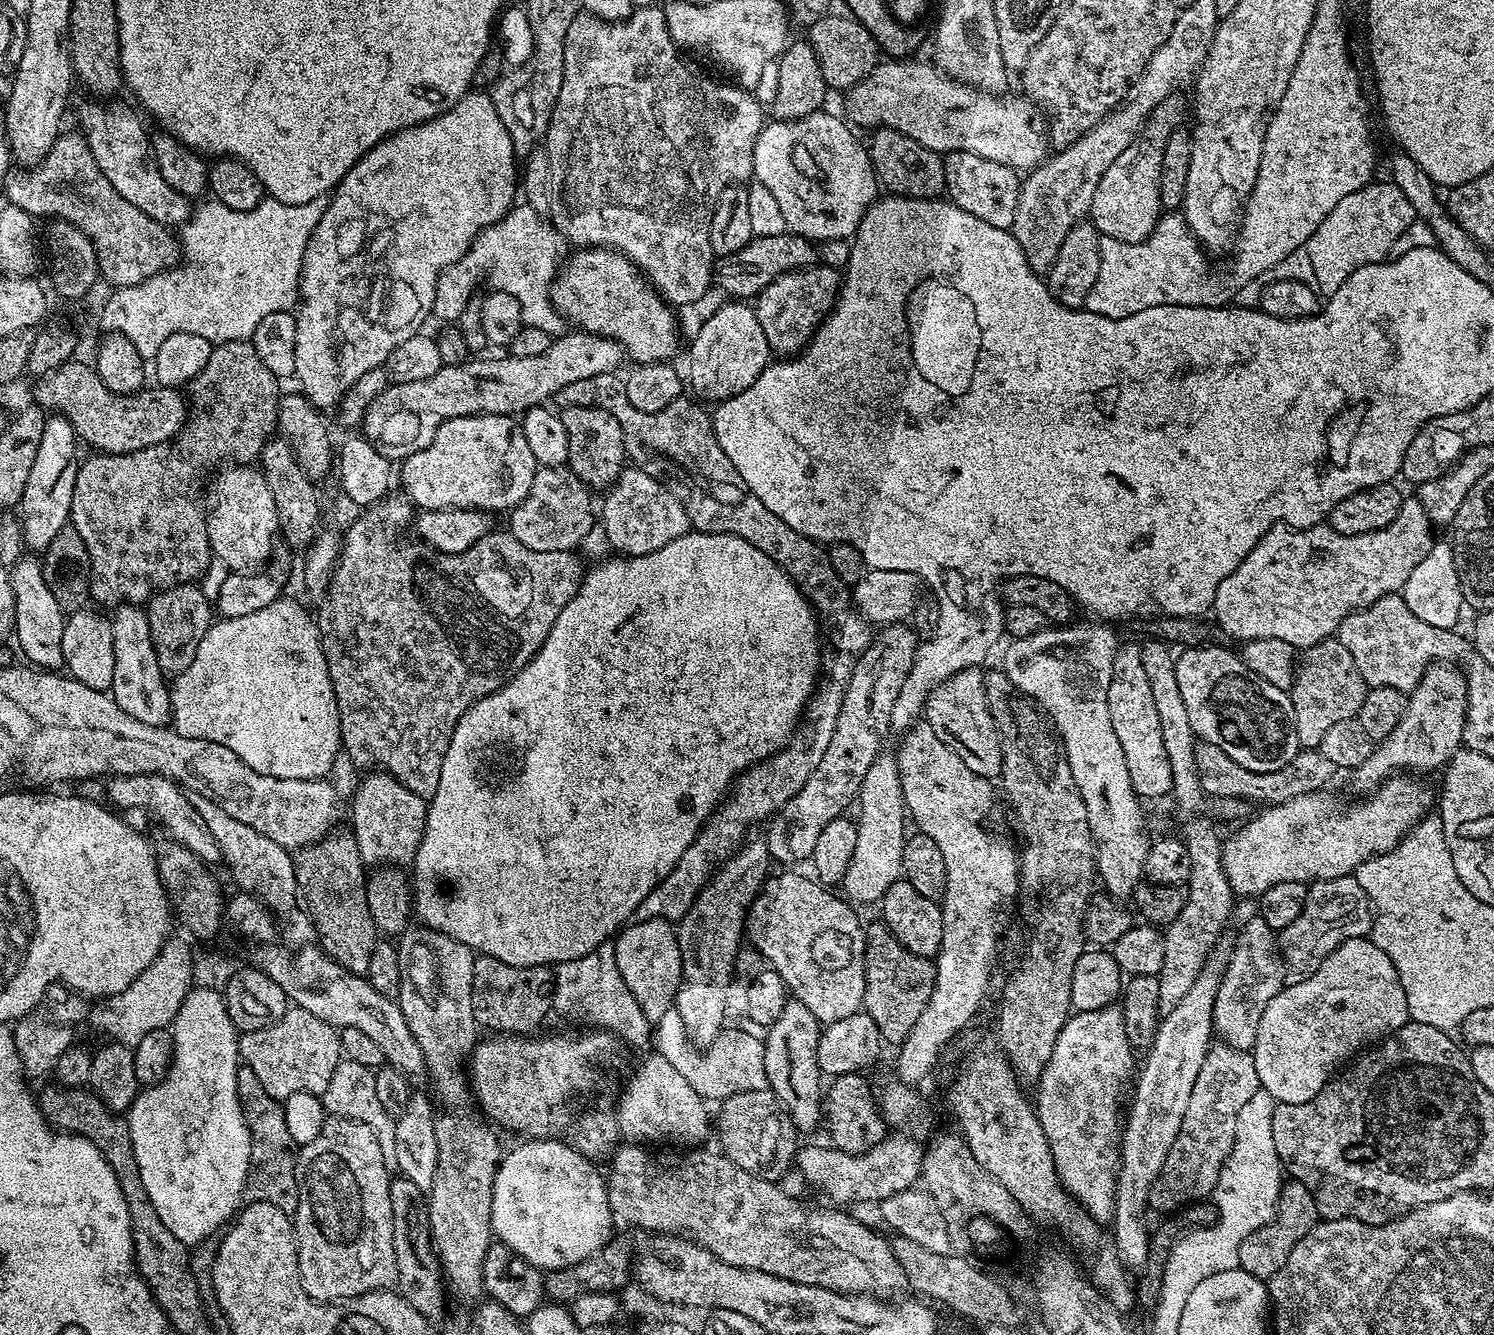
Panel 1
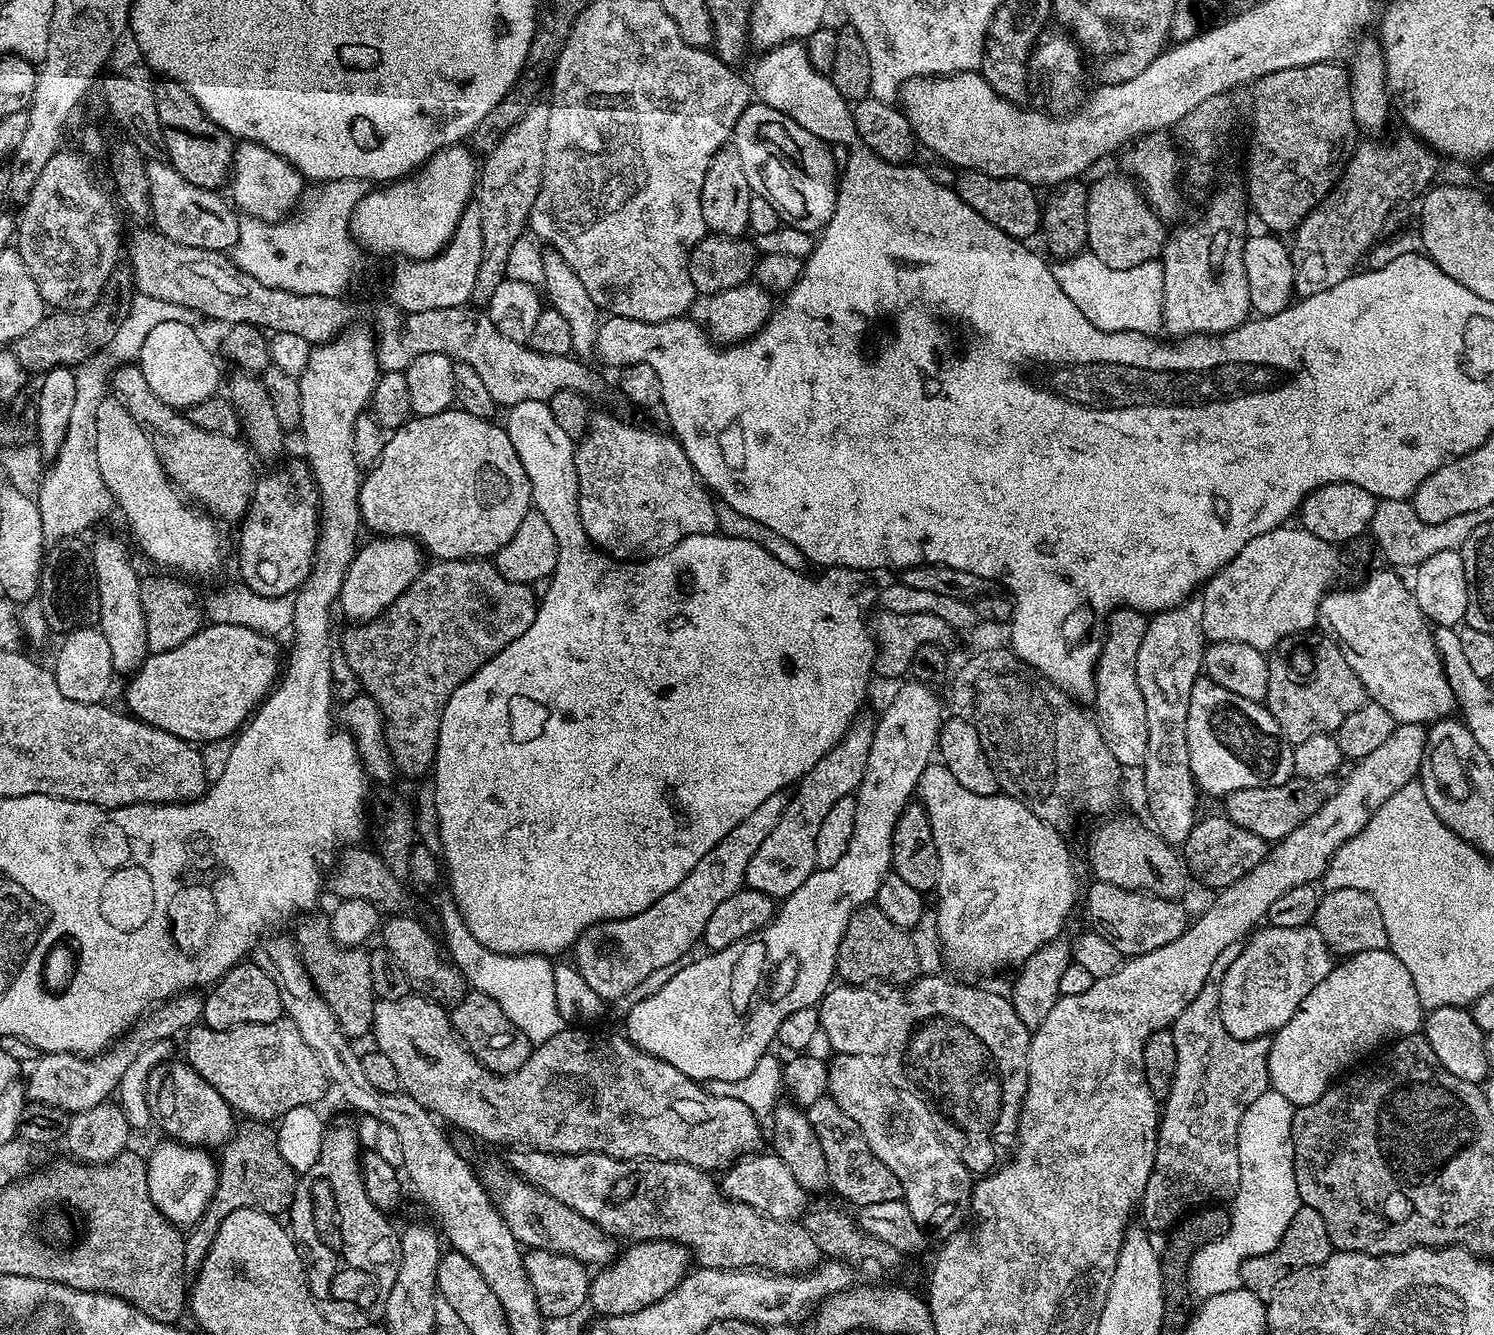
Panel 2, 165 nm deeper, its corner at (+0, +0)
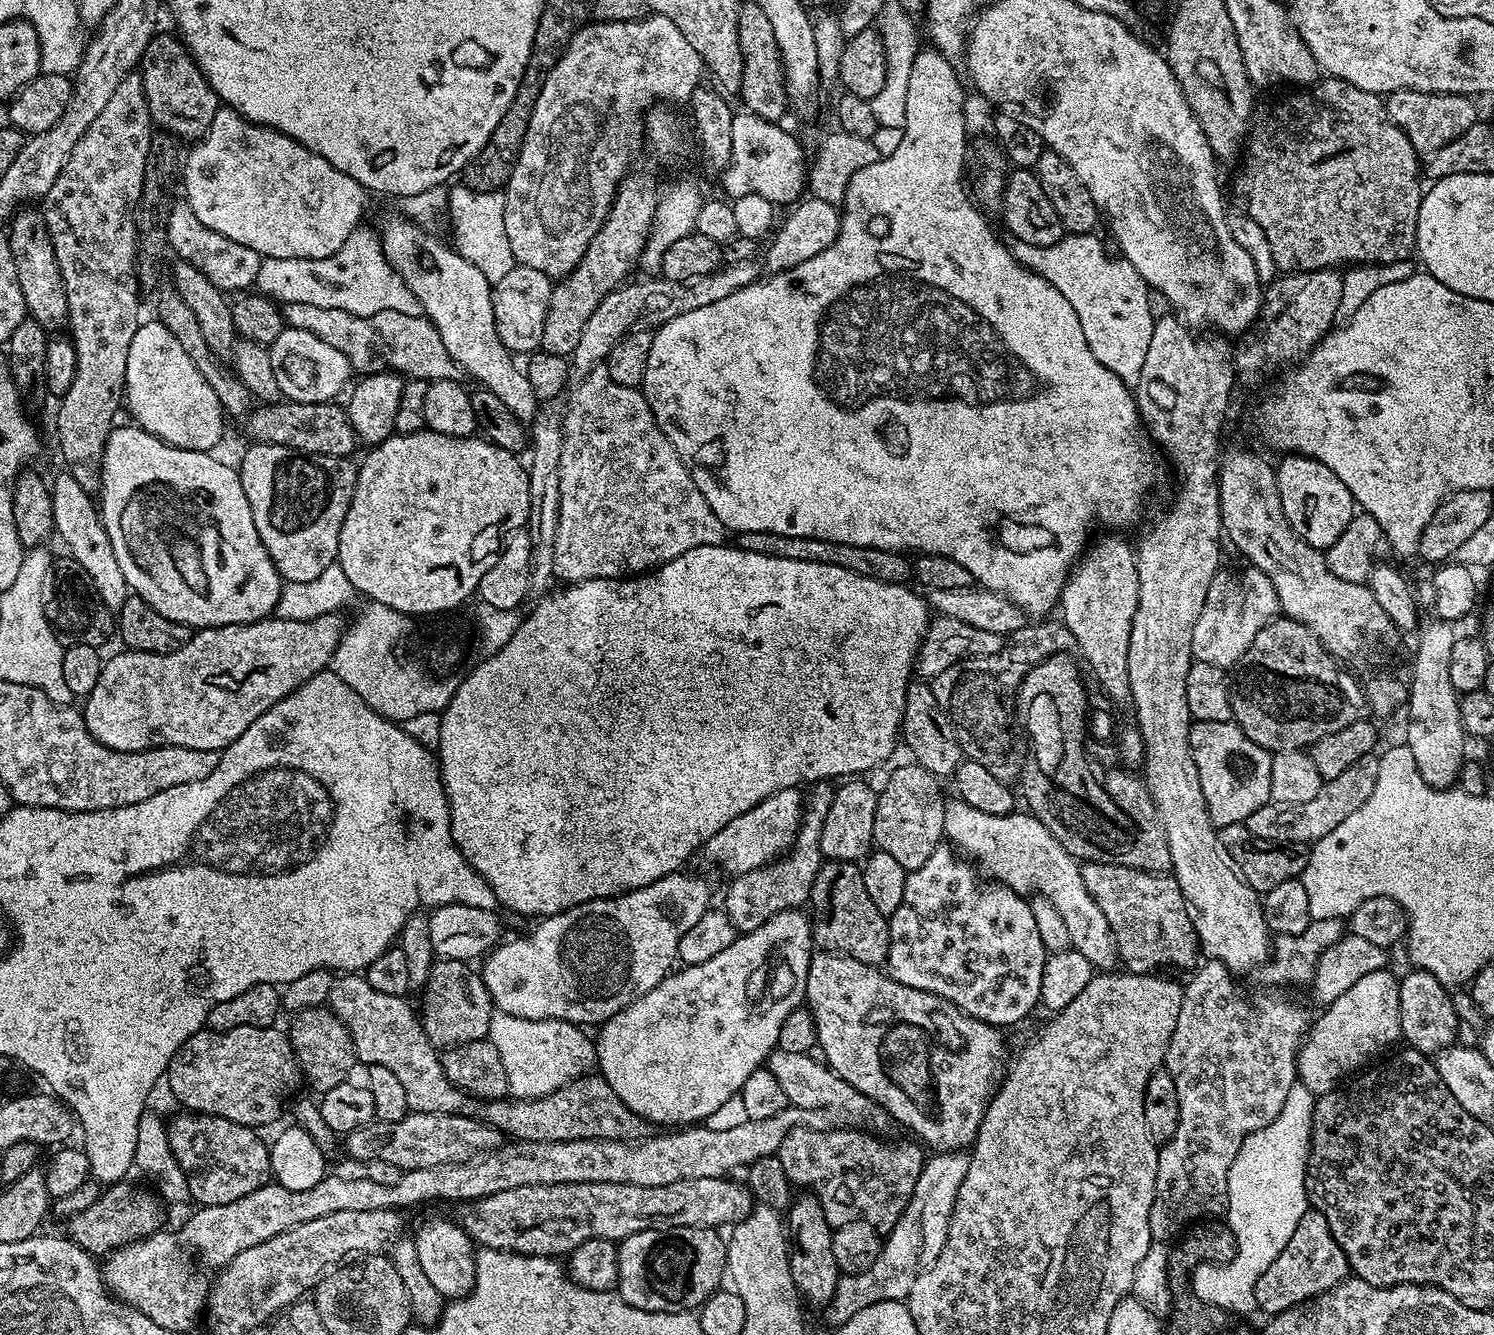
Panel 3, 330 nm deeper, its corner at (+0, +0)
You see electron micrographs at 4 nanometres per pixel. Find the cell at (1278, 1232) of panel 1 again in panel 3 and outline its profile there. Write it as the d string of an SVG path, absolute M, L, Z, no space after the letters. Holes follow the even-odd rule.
M1310 1210L1298 1218L1298 1226L1290 1242L1286 1242L1286 1250L1266 1266L1266 1274L1258 1278L1254 1286L1256 1307L1262 1313L1275 1314L1288 1308L1301 1305L1311 1298L1333 1288L1347 1280L1350 1275L1348 1259L1342 1254L1342 1246L1334 1242L1334 1234L1330 1234L1330 1226L1326 1226L1326 1218L1315 1210Z

